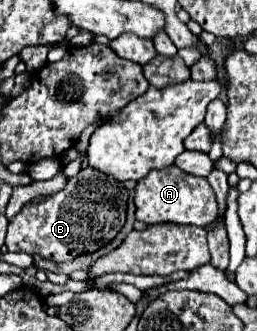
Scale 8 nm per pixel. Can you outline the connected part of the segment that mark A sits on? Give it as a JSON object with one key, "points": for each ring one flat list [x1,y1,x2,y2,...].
{"points":[[176,165,148,173,148,177,140,179,136,185,134,203,136,203,136,219,146,225,176,223,176,225,206,227,218,217,214,191,210,189,206,177,194,177,190,173,182,173,182,169,178,169]]}

